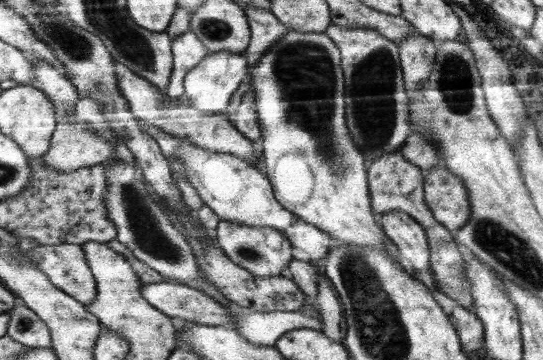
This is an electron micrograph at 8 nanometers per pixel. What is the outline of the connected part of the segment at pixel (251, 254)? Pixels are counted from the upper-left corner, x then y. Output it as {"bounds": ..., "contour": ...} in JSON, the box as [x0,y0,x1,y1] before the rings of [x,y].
{"bounds":[215,219,294,276],"contour":[[[221,219],[215,234],[216,244],[233,262],[257,276],[280,276],[282,269],[288,267],[294,259],[291,241],[284,232],[268,226],[254,227]]]}

